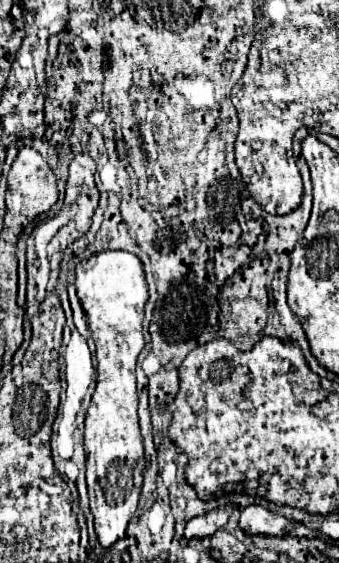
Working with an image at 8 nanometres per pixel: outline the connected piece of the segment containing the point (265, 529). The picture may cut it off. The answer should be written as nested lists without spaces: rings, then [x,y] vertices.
[[[249,505],[241,511],[239,527],[247,535],[289,535],[289,537],[311,537],[311,529],[303,523],[293,523],[281,515],[273,515],[269,509],[261,505]]]

